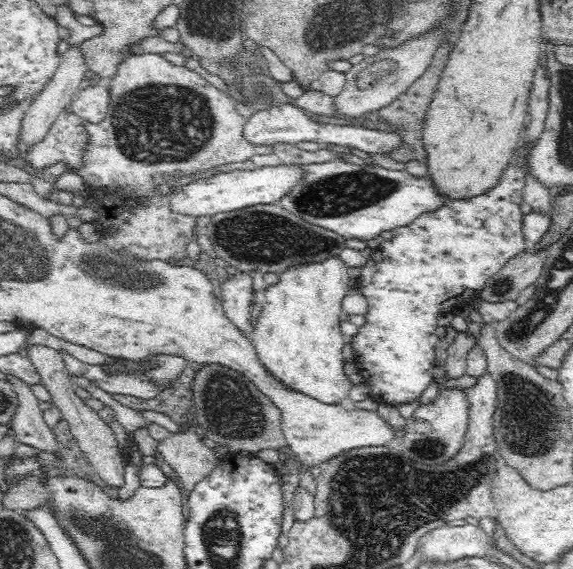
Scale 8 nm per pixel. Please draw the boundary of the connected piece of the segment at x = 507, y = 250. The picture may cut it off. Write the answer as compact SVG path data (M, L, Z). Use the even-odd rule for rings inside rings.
M523 135L521 142L513 150L509 162L505 164L505 168L501 170L501 174L497 178L497 182L486 189L485 193L481 195L473 196L470 199L444 199L439 206L431 208L429 210L423 210L419 214L415 214L411 220L407 220L401 226L395 226L391 228L390 232L393 234L389 240L383 240L379 246L373 248L371 258L361 266L361 277L358 279L358 289L361 292L361 299L365 299L365 312L361 312L361 320L365 320L357 332L353 332L353 338L350 340L351 346L354 348L356 354L355 364L358 373L365 380L365 384L369 386L371 396L386 402L387 404L397 405L401 403L410 403L418 399L422 394L422 391L433 382L432 367L434 366L434 348L438 344L439 332L436 330L436 316L444 311L456 311L460 309L459 304L468 300L471 296L474 296L474 291L485 282L485 278L489 278L493 272L497 272L509 258L513 258L516 254L523 253L527 246L527 240L524 238L521 230L521 216L523 212L519 209L521 201L521 192L525 182L525 162L526 156L534 140L532 136Z

